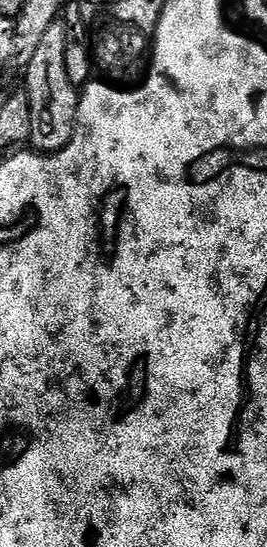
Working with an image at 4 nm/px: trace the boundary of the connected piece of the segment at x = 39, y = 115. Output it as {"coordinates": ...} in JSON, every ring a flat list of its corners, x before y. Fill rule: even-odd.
{"coordinates":[[65,21,54,22,48,32,44,32,42,43,32,60,24,68,26,86,24,93,32,104,32,132,29,145,35,151,44,154,55,154,63,150,72,140,74,126,78,123,79,87,68,80,68,71,64,65,64,48,66,47]]}

